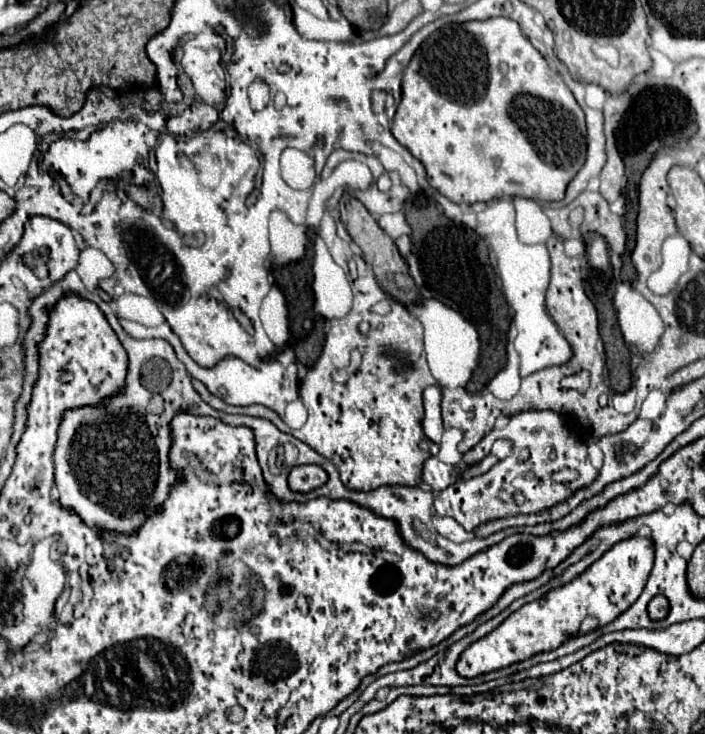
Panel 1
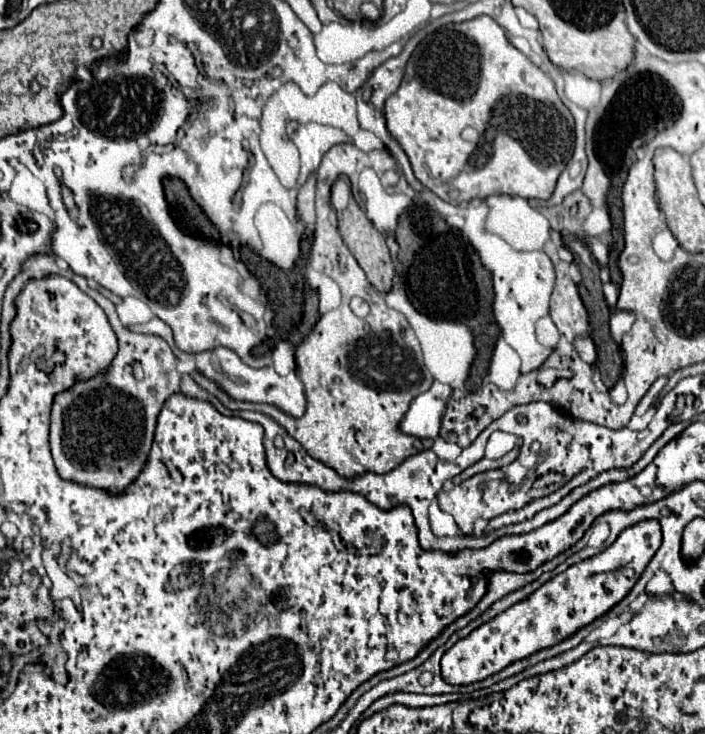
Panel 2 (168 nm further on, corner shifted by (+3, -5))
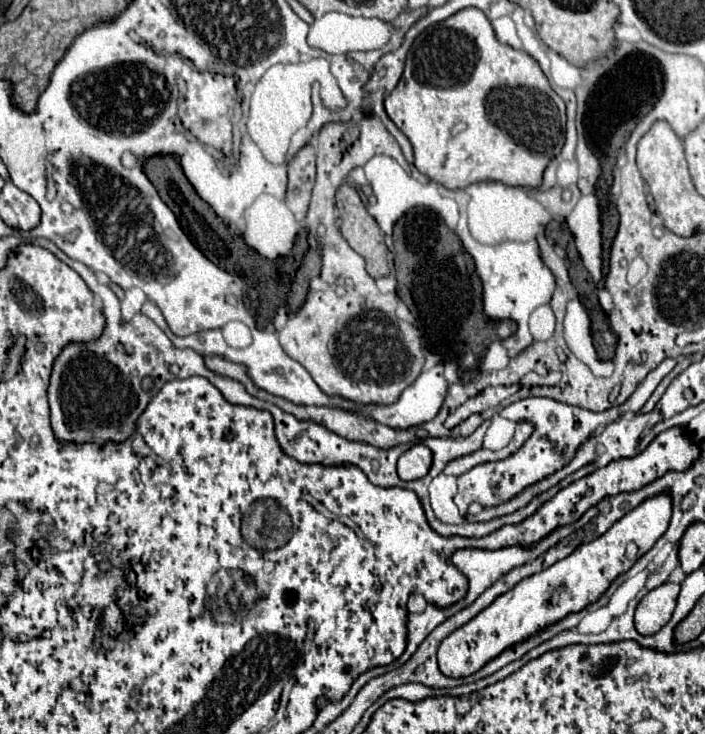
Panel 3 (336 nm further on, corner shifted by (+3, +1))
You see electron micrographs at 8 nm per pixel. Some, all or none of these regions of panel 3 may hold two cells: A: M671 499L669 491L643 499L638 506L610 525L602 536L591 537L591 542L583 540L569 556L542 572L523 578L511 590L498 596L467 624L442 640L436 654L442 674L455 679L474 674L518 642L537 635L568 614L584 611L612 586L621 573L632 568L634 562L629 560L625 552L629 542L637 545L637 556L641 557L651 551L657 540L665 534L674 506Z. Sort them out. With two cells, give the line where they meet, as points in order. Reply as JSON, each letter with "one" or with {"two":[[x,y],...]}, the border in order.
{"A":"one"}

